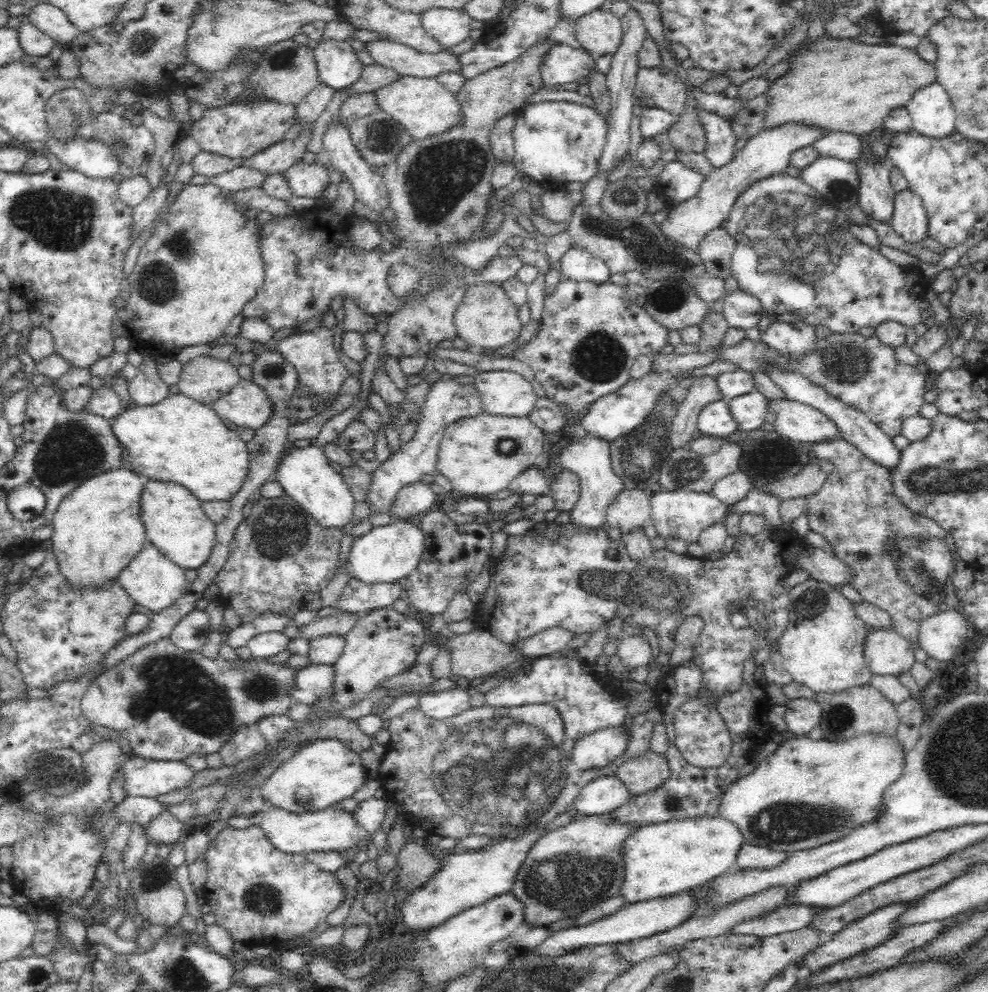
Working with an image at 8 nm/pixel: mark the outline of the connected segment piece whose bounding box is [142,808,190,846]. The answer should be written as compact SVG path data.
M166 808L158 813L155 819L150 820L143 827L144 834L150 843L171 845L176 843L184 826L190 831L188 824L180 822L169 809Z

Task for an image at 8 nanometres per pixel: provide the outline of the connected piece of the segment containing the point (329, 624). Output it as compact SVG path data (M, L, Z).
M342 611L333 616L317 618L310 624L299 626L302 639L312 641L329 635L344 637L358 623L358 613Z

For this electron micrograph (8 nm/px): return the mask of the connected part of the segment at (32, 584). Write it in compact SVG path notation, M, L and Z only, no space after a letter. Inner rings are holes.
M52 552L45 553L45 559L43 563L34 570L31 574L31 577L21 585L21 587L7 596L7 601L4 603L4 607L1 611L1 621L4 626L4 634L11 640L12 647L16 651L16 660L15 666L18 668L18 671L23 675L22 680L24 680L24 685L30 688L38 688L42 690L50 690L54 684L64 684L66 680L76 680L84 676L93 676L92 680L100 676L105 670L102 669L102 660L104 656L118 646L118 642L122 638L126 638L126 617L129 614L134 612L134 606L136 603L128 593L122 588L122 585L117 581L117 576L114 580L102 584L102 586L94 586L94 588L75 588L67 580L66 577L59 571L58 559L53 555Z

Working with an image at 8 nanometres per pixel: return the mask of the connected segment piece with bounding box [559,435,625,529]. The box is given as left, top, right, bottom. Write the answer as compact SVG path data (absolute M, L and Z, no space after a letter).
M586 435L567 447L561 448L559 458L564 469L577 474L579 478L579 499L572 508L571 522L581 524L584 529L600 529L607 522L610 503L625 488L623 480L613 471L611 465L610 440Z

